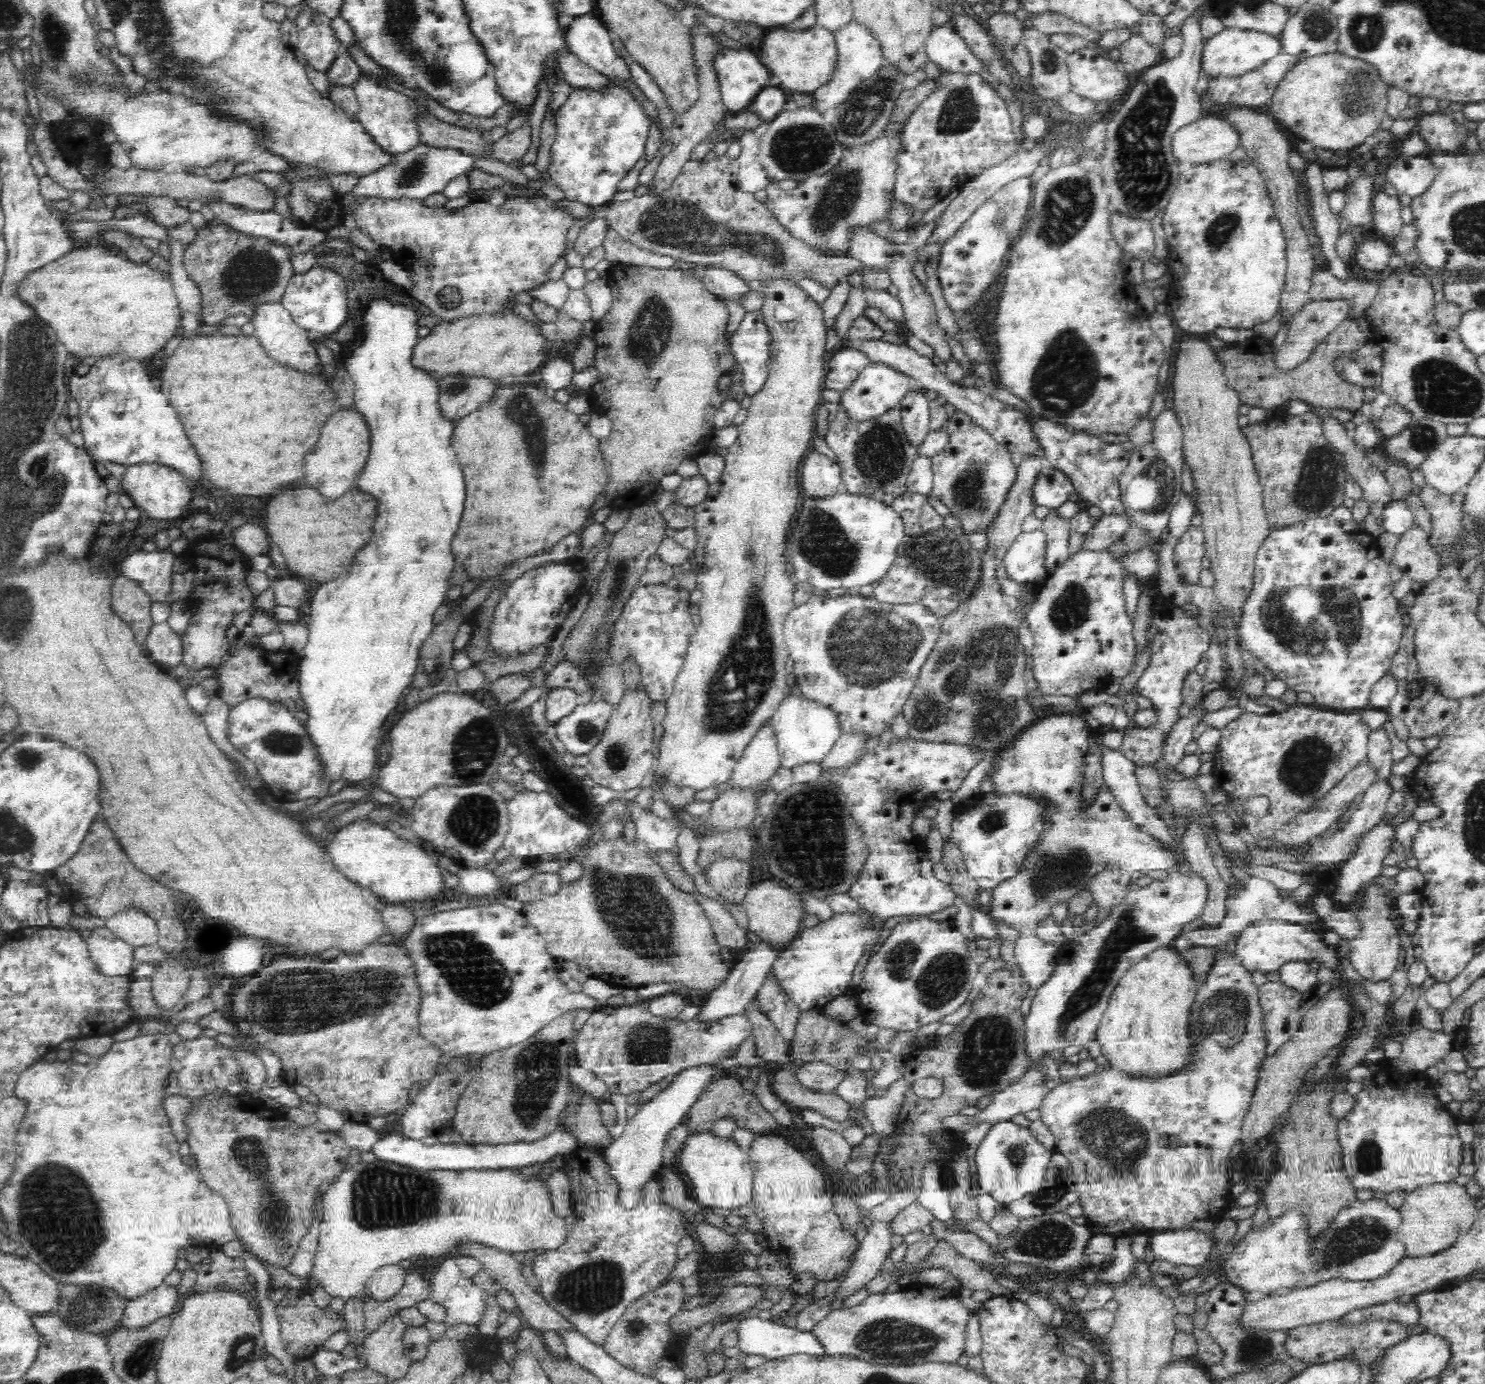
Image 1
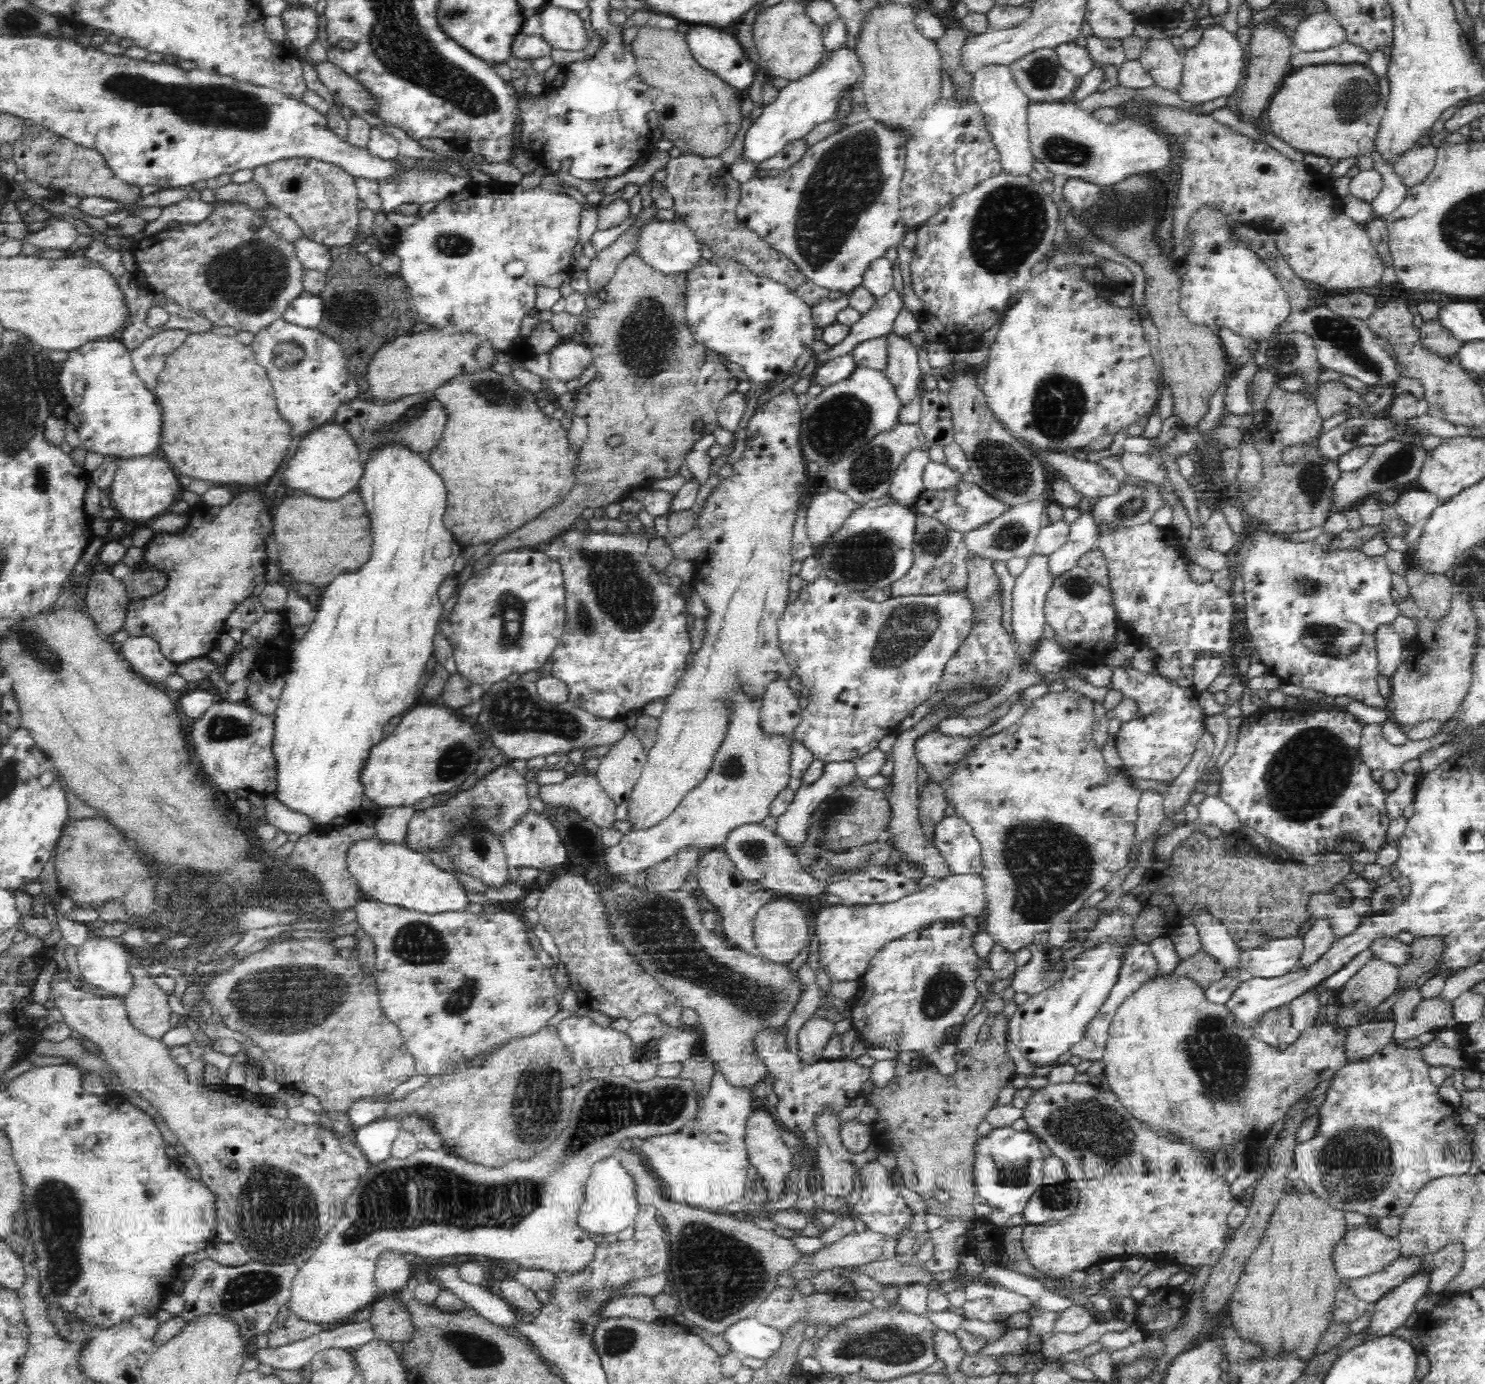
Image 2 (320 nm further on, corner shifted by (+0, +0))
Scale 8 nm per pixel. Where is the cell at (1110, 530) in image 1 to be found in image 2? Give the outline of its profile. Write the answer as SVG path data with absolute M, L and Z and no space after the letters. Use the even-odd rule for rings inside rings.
M1080 513L1080 516L1069 523L1069 533L1066 542L1048 556L1050 569L1054 577L1058 578L1068 570L1072 570L1078 564L1078 560L1088 550L1092 550L1094 544L1098 544L1099 528L1090 513Z

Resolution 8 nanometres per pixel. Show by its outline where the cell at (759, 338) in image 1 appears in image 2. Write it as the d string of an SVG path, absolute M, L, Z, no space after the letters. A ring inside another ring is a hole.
M715 255L710 260L700 260L700 266L688 272L686 278L689 285L685 305L687 327L694 333L694 340L718 356L738 364L748 376L749 382L762 384L762 382L776 379L781 373L790 371L800 356L808 351L814 355L820 355L833 350L833 347L824 343L822 339L815 338L812 307L790 293L782 284L769 278L754 276L750 270L734 259Z

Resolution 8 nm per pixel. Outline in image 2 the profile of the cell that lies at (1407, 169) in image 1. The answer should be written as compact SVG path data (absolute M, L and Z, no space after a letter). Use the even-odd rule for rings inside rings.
M1433 144L1409 148L1393 160L1394 172L1404 186L1412 188L1426 180L1435 167L1436 155L1437 148Z

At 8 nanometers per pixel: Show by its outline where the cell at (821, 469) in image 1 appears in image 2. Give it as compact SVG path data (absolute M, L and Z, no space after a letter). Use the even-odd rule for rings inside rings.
M836 488L814 492L805 508L807 537L814 545L813 550L829 539L858 506L859 504L850 499L848 494Z

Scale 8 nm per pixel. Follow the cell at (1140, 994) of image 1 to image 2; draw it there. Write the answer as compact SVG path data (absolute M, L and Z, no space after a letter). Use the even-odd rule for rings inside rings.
M1162 972L1152 975L1134 990L1128 998L1125 998L1120 1006L1116 1009L1113 1019L1110 1021L1109 1035L1106 1039L1103 1058L1104 1074L1109 1083L1109 1088L1116 1093L1118 1101L1124 1103L1135 1117L1142 1119L1145 1123L1150 1123L1158 1127L1162 1133L1174 1133L1182 1135L1182 1141L1188 1141L1192 1145L1198 1146L1198 1149L1206 1150L1210 1153L1210 1157L1214 1156L1218 1150L1227 1152L1227 1163L1231 1166L1230 1156L1234 1146L1239 1142L1244 1142L1247 1146L1245 1159L1248 1169L1254 1169L1252 1158L1256 1154L1256 1142L1260 1141L1266 1132L1283 1117L1283 1114L1305 1093L1314 1090L1320 1082L1330 1080L1334 1074L1349 1061L1346 1057L1346 1032L1347 1029L1338 1026L1313 1026L1308 1030L1304 1030L1298 1036L1298 1040L1294 1044L1290 1044L1288 1048L1280 1051L1278 1047L1267 1045L1265 1042L1256 1042L1252 1034L1246 1028L1240 1028L1236 1017L1232 1011L1223 1004L1212 1003L1208 1001L1204 989L1194 981L1194 979L1186 976L1178 976L1173 972L1164 974Z

